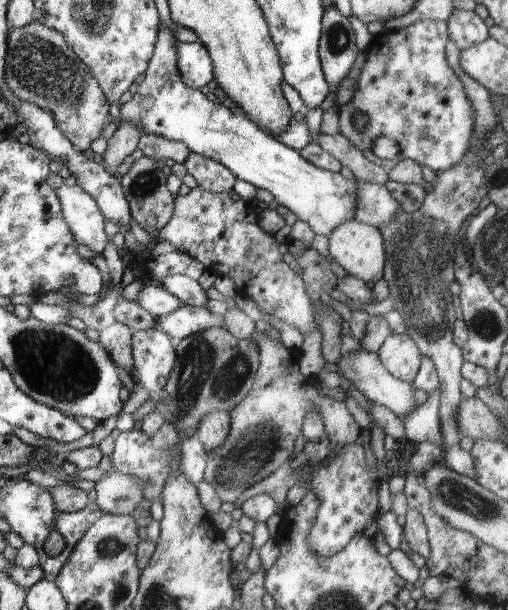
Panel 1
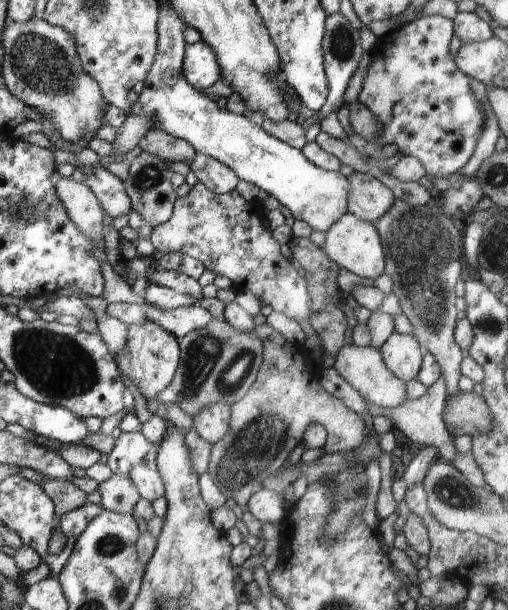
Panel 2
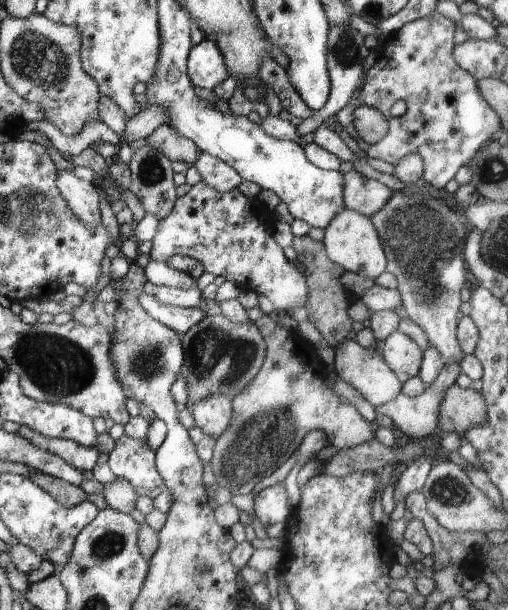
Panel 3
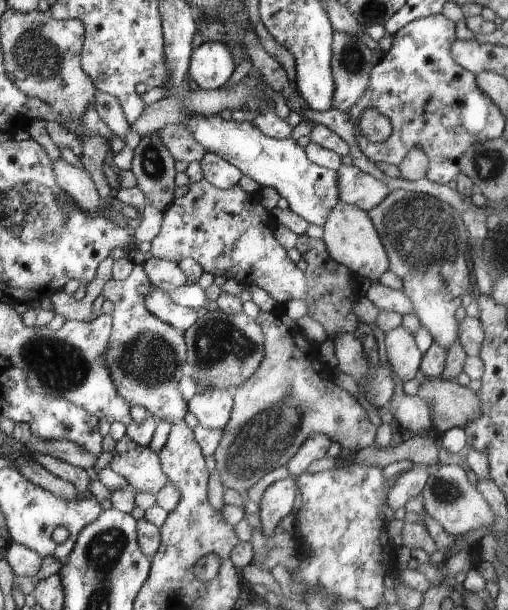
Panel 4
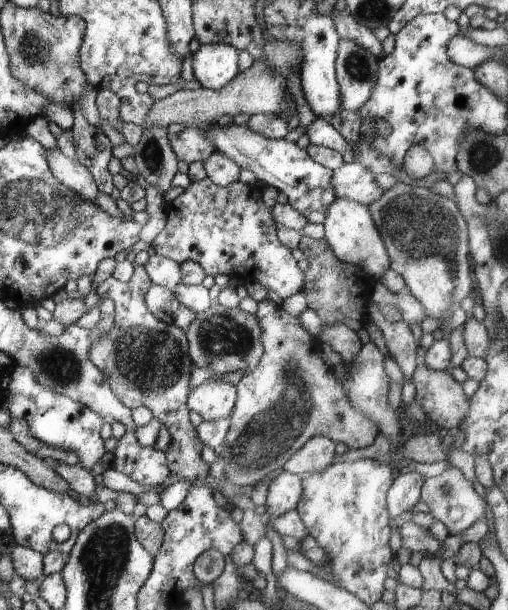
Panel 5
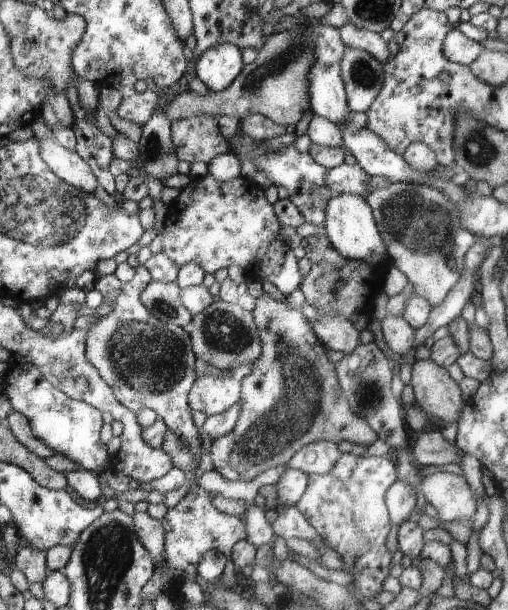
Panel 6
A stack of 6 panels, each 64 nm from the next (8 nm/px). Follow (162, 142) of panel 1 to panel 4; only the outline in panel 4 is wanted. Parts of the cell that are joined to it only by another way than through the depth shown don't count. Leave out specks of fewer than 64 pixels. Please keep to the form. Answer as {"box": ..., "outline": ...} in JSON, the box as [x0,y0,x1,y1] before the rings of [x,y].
{"box":[160,124,207,164],"outline":[[[171,124],[162,128],[160,140],[164,142],[175,161],[186,164],[201,162],[207,153],[206,149],[198,144],[196,137],[190,134],[189,128],[183,124]]]}

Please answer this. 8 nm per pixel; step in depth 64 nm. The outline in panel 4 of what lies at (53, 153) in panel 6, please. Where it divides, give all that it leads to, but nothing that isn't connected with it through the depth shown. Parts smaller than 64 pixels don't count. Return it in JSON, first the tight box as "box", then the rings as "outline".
{"box":[52,157,101,216],"outline":[[[62,157],[60,160],[53,160],[52,166],[58,186],[73,197],[74,204],[81,206],[90,216],[98,216],[101,213],[98,208],[101,195],[93,177],[85,169],[69,164]]]}

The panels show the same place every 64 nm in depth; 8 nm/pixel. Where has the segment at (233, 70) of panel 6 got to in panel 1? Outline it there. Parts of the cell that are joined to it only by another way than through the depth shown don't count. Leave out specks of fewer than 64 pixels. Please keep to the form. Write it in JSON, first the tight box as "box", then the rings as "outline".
{"box":[177,42,215,89],"outline":[[[179,42],[177,50],[178,71],[190,89],[200,89],[215,78],[213,60],[204,45]]]}

